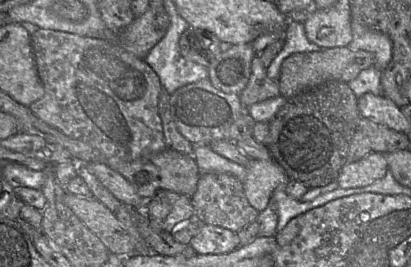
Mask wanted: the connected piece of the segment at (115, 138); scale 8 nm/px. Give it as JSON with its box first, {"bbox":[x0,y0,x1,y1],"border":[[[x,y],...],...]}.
{"bbox":[28,28,166,161],"border":[[[38,28],[31,34],[31,45],[44,95],[28,107],[43,122],[72,139],[92,146],[108,158],[134,161],[166,149],[158,113],[162,86],[158,75],[144,59],[129,53],[114,40],[47,28]]]}

